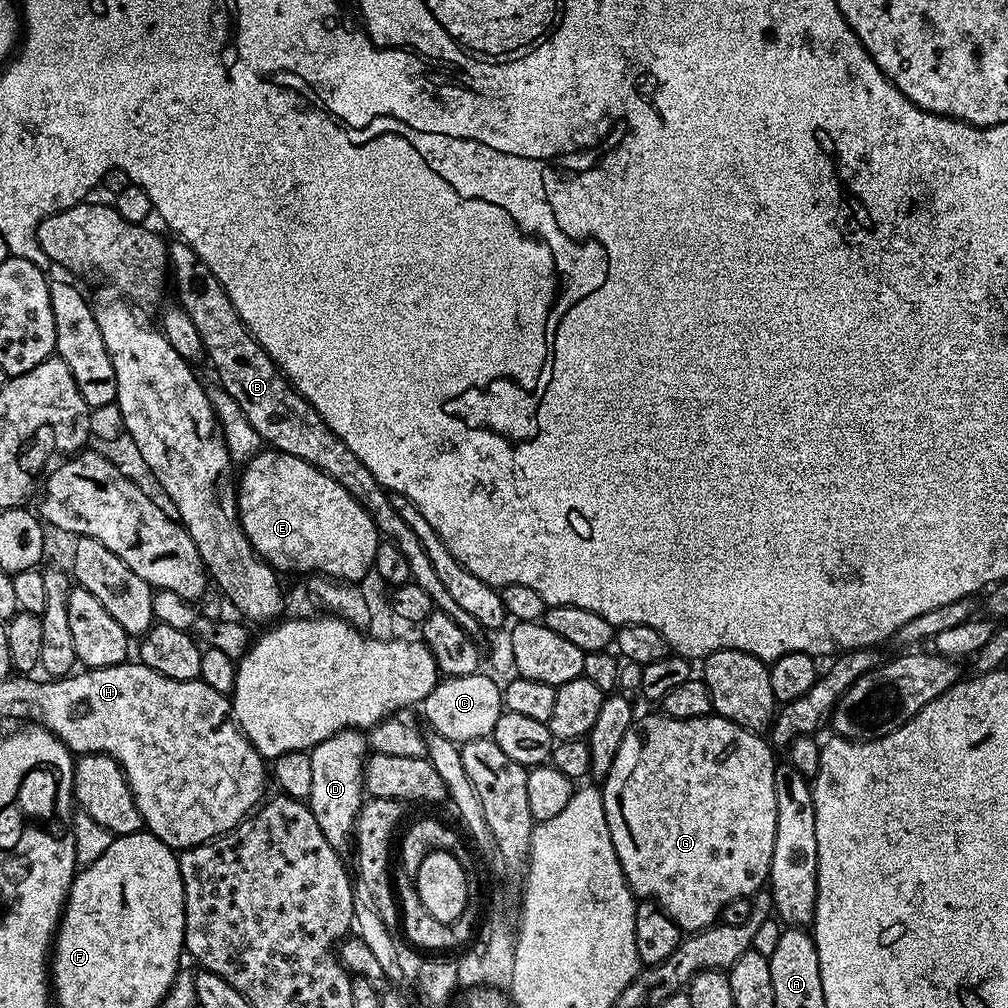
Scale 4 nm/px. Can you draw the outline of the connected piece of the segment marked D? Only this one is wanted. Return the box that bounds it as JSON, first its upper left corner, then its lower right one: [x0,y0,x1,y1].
[307,726,370,853]

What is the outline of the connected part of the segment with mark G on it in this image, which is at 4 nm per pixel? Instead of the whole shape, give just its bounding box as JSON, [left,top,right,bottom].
[602,714,777,934]

